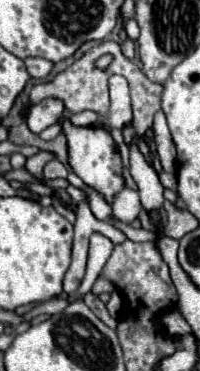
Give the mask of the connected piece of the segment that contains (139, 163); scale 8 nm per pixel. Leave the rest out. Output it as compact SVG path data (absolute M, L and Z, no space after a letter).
M134 137L130 141L130 173L138 185L138 193L140 193L140 203L144 207L144 211L150 215L152 211L160 211L164 197L162 197L162 183L158 179L156 169L150 165L150 161L142 155L138 141L144 137Z

